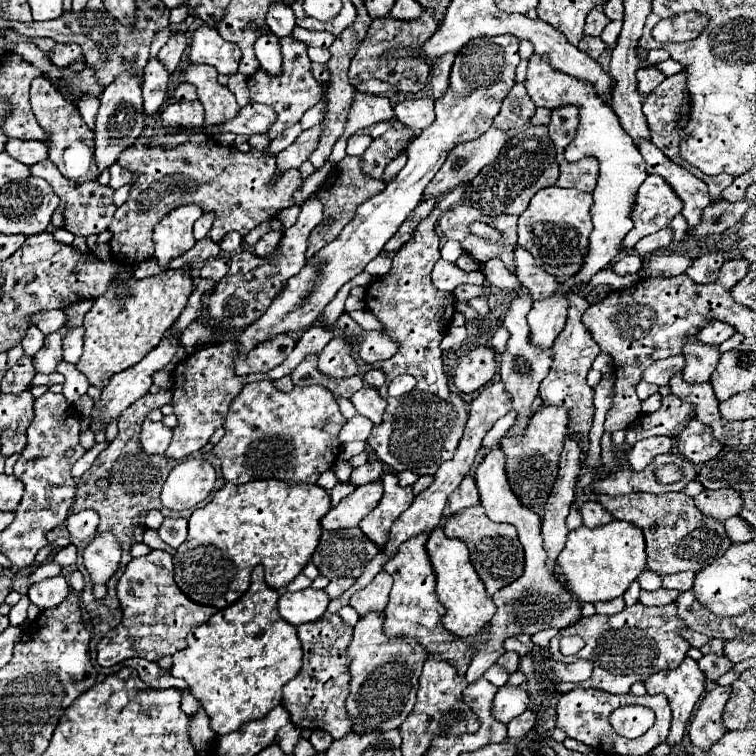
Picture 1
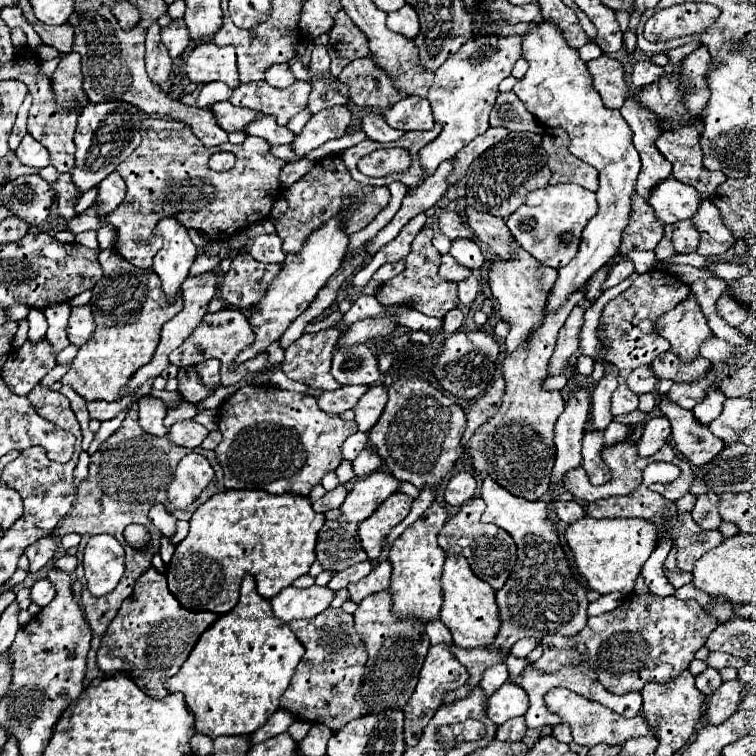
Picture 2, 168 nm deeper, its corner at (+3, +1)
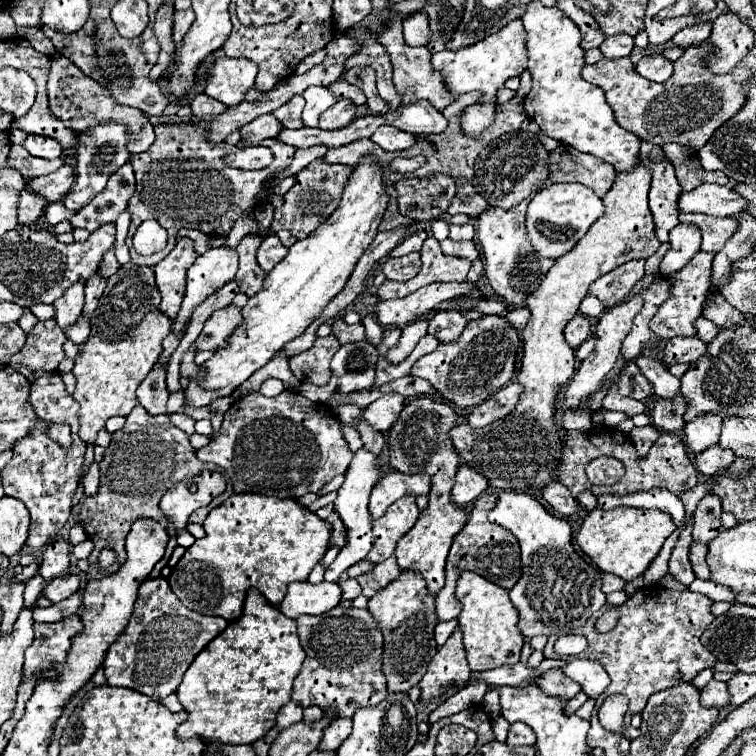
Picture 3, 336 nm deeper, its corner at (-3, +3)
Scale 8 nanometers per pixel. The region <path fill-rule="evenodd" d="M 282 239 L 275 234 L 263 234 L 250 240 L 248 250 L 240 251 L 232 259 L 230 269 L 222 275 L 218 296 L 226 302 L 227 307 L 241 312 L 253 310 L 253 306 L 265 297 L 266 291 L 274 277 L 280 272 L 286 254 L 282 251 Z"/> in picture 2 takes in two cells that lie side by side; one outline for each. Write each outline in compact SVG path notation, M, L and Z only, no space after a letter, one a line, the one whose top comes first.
M263 234L250 240L248 251L254 260L266 264L282 264L286 254L282 251L282 239L275 234Z
M248 250L240 251L232 259L230 269L222 275L218 296L227 307L241 312L253 310L253 306L265 297L274 277L280 272L281 264L266 264L254 260Z

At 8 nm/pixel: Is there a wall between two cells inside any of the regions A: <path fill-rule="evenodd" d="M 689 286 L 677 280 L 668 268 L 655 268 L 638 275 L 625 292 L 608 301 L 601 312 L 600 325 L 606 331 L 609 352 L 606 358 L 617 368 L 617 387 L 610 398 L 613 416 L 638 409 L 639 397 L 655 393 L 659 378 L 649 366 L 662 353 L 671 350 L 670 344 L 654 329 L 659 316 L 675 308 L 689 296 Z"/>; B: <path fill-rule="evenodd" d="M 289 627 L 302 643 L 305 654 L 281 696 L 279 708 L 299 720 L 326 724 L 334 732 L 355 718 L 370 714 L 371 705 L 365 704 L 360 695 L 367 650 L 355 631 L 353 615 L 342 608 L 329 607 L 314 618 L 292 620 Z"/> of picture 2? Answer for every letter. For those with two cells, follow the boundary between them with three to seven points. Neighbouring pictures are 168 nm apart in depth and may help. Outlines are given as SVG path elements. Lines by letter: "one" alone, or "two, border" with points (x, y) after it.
A: two, border (648, 365), (639, 365), (625, 379), (625, 385), (635, 395), (639, 396)
B: one

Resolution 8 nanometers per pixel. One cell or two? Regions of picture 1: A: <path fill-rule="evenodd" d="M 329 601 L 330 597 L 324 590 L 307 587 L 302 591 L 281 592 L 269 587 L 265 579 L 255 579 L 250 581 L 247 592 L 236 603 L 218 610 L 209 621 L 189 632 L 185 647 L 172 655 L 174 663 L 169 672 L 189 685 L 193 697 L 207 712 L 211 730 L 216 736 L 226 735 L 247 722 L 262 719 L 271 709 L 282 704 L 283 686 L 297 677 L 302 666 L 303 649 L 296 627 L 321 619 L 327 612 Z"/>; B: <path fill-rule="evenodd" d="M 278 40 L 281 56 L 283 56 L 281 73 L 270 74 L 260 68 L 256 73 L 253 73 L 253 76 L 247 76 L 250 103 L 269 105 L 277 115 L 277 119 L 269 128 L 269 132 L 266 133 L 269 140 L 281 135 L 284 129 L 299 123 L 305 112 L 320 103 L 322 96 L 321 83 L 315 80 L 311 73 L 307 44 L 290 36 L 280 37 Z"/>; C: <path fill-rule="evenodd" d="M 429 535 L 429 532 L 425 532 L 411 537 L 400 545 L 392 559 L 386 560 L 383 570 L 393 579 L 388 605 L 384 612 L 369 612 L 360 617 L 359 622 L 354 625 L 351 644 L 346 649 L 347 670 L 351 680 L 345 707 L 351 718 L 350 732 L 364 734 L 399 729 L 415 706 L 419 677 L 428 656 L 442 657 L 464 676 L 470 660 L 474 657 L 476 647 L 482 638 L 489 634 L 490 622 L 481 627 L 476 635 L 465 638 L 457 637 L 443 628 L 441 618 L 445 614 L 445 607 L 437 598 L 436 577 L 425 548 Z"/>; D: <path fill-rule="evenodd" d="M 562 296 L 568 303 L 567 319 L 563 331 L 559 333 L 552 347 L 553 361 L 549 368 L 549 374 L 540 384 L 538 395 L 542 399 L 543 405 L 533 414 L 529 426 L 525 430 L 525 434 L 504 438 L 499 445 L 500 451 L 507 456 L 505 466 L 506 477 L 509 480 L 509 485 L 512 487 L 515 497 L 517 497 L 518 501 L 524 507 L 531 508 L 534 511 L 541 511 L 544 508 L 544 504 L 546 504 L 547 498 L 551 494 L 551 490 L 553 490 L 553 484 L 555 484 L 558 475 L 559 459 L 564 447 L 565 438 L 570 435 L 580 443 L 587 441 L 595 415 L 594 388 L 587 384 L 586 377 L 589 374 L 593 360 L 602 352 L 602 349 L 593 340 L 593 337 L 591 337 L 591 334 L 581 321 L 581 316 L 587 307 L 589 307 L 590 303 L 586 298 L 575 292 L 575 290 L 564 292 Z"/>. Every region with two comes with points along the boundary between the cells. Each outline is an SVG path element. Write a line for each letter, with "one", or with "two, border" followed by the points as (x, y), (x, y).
A: two, border (281, 592), (277, 602), (278, 613), (284, 620), (290, 622), (295, 627)
B: one
C: two, border (384, 612), (381, 630), (389, 638), (407, 636), (414, 639), (424, 648), (428, 655)
D: two, border (543, 405), (562, 405), (566, 409), (566, 426), (569, 434)

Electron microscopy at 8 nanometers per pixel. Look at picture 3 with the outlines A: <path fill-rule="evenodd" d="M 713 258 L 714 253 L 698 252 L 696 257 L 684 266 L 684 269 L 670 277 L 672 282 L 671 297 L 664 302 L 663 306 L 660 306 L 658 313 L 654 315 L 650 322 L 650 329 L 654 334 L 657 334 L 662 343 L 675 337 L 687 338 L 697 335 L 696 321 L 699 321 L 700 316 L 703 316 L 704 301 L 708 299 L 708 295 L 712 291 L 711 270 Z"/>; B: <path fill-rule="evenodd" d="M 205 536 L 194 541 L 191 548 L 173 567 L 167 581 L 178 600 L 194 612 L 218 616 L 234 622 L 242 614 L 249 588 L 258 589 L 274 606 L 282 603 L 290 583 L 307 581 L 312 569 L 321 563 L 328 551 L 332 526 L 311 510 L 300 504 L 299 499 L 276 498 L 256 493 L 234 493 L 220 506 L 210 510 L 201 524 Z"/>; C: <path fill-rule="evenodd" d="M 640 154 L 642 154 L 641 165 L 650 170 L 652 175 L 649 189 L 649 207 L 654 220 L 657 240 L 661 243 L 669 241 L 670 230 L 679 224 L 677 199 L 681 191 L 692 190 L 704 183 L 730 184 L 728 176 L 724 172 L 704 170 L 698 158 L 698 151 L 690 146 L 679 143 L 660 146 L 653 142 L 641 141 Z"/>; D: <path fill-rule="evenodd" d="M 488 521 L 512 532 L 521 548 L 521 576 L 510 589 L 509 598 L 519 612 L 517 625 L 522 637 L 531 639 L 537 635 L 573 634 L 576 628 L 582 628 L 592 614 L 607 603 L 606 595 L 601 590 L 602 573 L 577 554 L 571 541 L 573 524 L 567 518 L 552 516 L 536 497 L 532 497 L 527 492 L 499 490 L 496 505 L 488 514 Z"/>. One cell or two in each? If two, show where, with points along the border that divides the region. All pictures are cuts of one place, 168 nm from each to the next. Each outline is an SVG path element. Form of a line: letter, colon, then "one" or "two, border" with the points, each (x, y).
A: one
B: one
C: two, border (662, 146), (661, 148), (667, 159), (673, 166), (675, 178), (681, 190)
D: one

